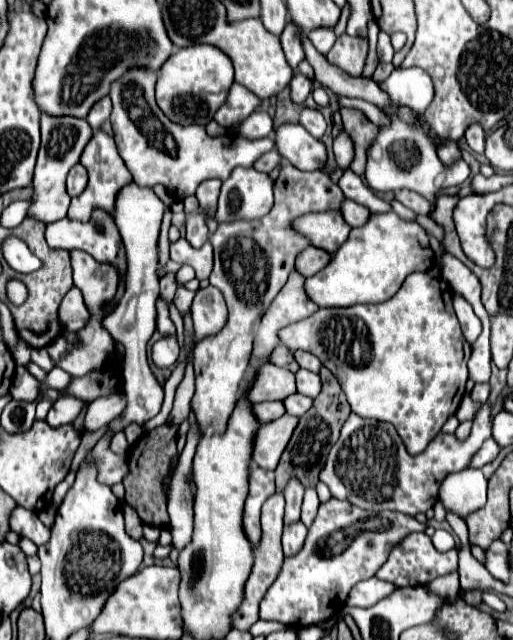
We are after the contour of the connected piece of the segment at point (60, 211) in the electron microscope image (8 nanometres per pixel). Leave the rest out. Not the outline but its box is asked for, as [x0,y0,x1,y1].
[28,112,92,222]

